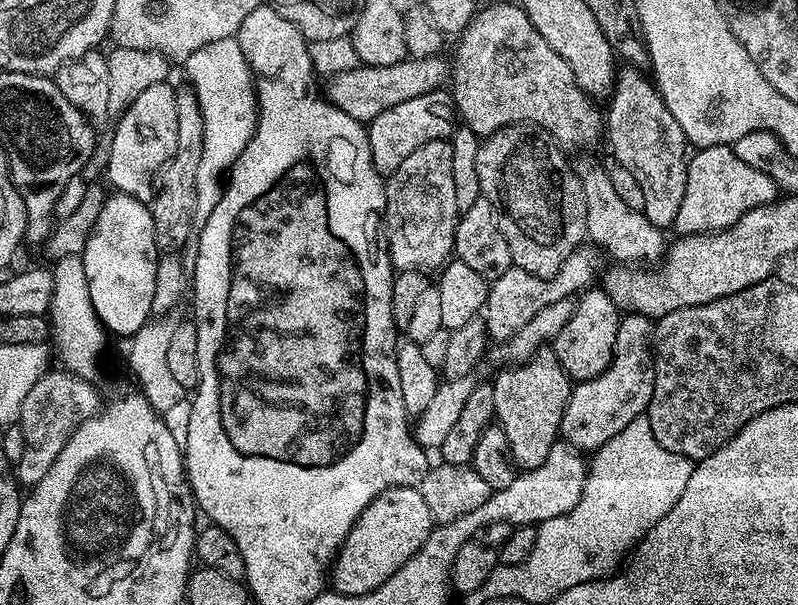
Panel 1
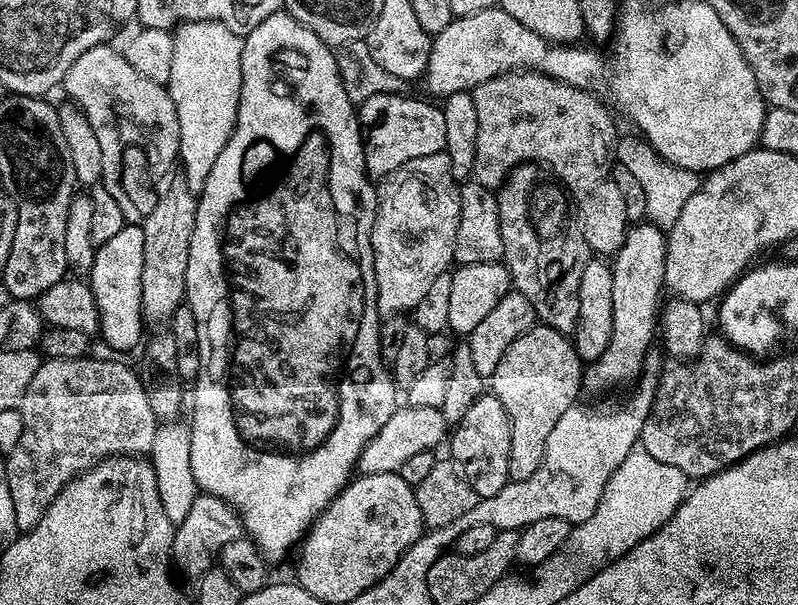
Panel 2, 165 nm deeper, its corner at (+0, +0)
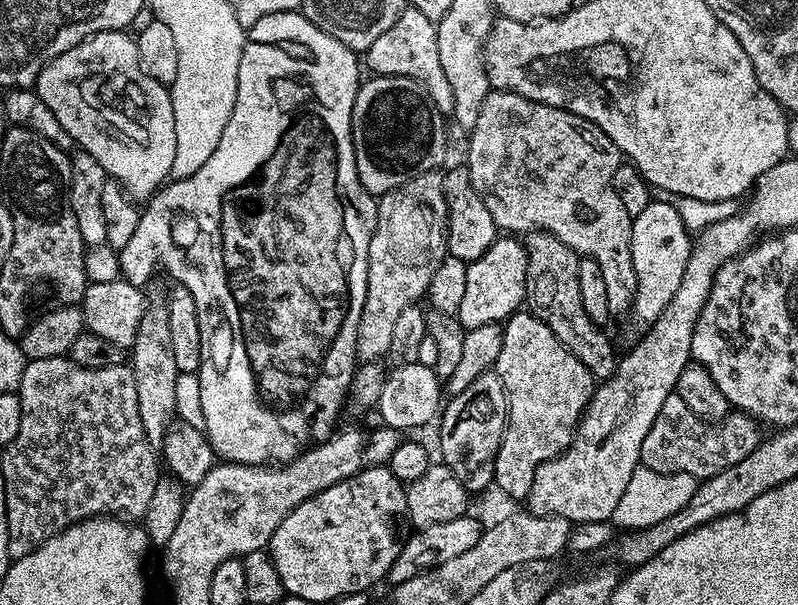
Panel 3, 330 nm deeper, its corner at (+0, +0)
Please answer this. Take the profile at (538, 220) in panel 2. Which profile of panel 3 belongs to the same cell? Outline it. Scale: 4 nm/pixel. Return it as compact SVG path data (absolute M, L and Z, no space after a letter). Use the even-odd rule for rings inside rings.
M542 232L531 233L527 237L526 247L528 250L528 294L526 297L527 307L532 315L537 316L590 370L590 374L600 382L609 380L618 367L618 351L612 345L610 337L604 333L605 329L596 324L586 314L582 306L582 294L578 282L578 270L580 269L581 257L566 242L549 236Z

